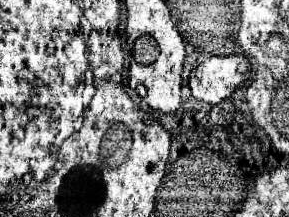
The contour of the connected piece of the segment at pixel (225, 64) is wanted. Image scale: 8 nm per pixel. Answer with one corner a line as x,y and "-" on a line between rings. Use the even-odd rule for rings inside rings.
213,55
189,73
193,97
205,103
221,103
251,77
251,63
243,55

